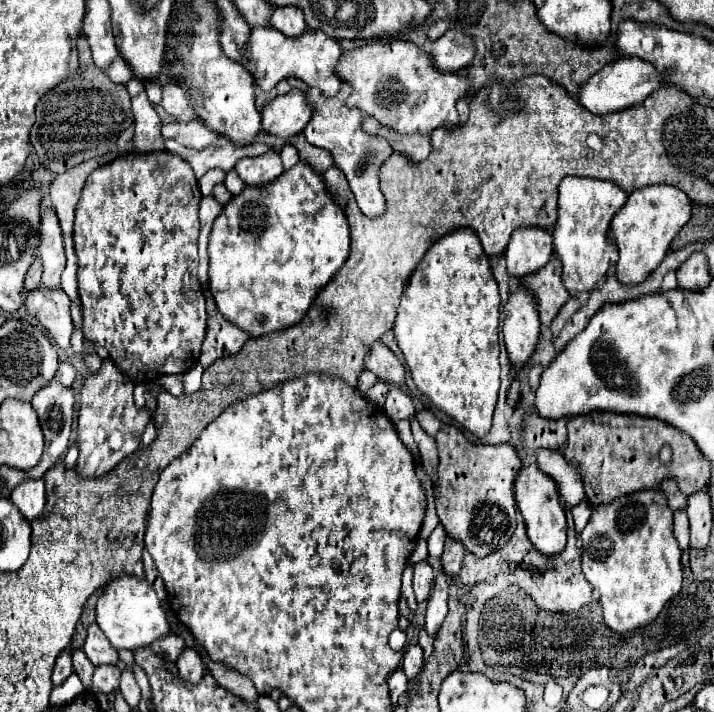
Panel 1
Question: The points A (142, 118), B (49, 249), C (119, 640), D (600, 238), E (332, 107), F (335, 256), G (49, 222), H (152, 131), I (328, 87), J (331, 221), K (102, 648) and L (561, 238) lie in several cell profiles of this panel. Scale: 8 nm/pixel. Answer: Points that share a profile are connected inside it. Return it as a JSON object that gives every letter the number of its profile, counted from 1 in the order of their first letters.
{"A":1,"B":2,"C":3,"D":4,"E":5,"F":6,"G":2,"H":1,"I":7,"J":6,"K":8,"L":4}

